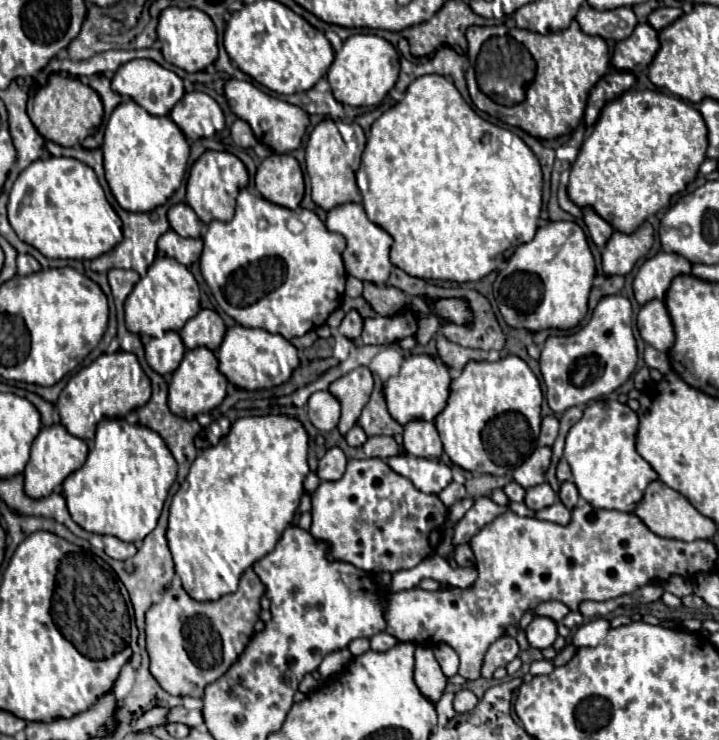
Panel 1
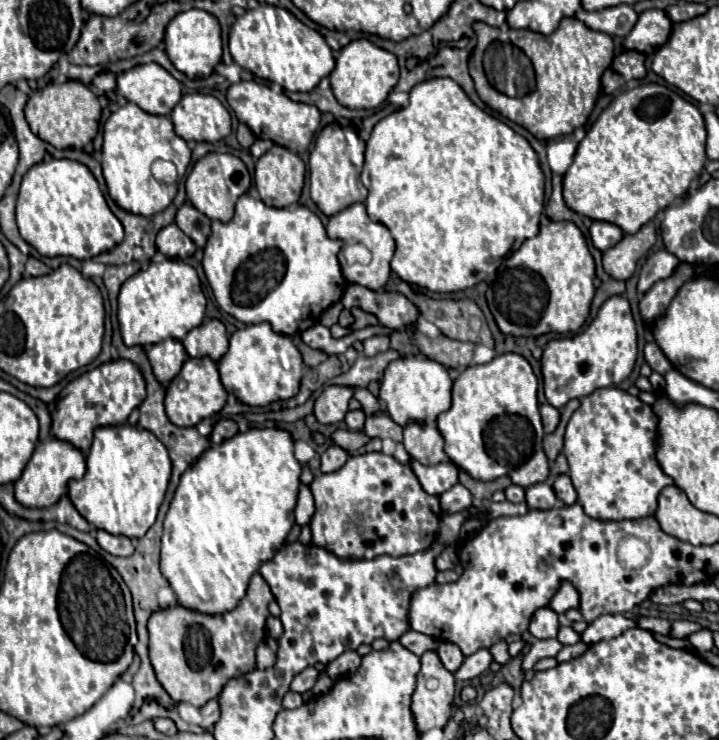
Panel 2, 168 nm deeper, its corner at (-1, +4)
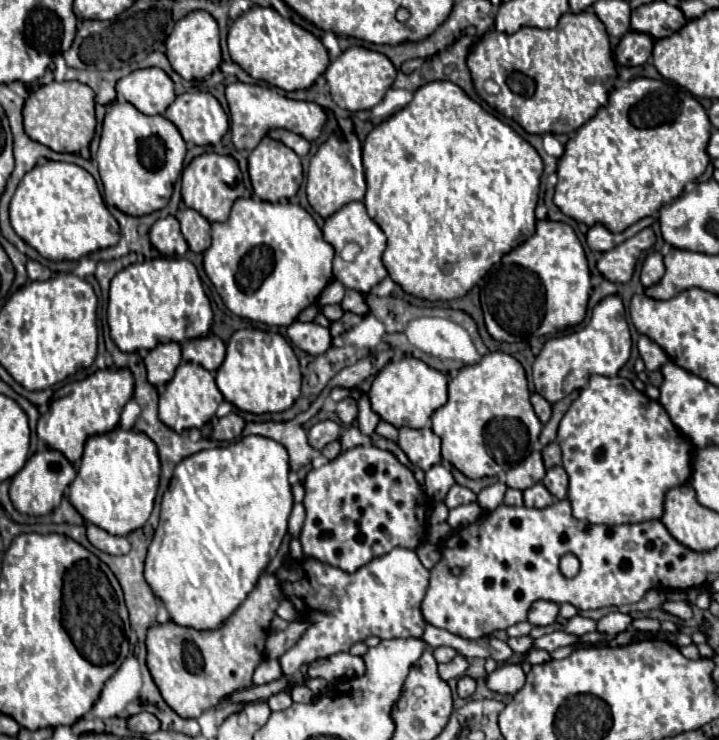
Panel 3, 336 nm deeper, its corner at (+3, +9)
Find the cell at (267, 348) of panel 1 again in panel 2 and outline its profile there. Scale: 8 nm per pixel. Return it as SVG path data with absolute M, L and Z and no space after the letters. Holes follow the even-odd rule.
M260 322L236 330L230 336L230 348L218 360L218 370L224 388L240 402L250 406L266 406L274 400L292 398L298 392L302 378L302 356L288 336L276 334L268 322Z

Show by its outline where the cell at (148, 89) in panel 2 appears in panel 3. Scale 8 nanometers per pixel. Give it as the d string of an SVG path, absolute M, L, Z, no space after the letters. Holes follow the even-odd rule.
M158 67L130 73L118 81L116 91L144 115L164 115L176 97L172 79Z

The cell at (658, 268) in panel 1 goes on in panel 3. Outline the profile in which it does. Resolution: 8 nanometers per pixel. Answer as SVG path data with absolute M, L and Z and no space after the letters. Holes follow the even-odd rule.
M650 253L642 265L642 285L652 287L656 285L664 275L664 261L660 253Z

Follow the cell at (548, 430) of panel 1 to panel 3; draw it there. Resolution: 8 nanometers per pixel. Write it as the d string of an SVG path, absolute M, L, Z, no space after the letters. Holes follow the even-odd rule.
M534 393L532 397L530 397L530 401L532 401L532 407L534 407L534 411L536 411L536 415L538 415L538 419L542 421L542 423L546 423L548 419L550 419L550 413L552 413L552 405L544 399L544 397L540 397L538 393Z

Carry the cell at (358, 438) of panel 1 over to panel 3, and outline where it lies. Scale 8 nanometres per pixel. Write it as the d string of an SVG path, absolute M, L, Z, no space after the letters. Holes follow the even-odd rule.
M352 397L342 399L342 401L338 403L338 407L336 407L336 415L340 417L342 423L352 425L352 423L356 421L356 417L358 417L358 405L356 405L356 401L354 401Z

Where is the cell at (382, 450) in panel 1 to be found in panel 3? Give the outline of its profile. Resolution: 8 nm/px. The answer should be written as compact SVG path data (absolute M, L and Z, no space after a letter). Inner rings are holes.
M320 421L308 431L308 443L314 449L322 449L336 439L340 439L340 427L334 421Z

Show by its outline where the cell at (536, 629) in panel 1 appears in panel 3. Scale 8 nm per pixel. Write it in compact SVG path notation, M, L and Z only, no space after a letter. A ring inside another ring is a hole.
M536 601L528 613L528 621L532 625L550 625L556 621L556 617L558 617L558 605L552 601Z

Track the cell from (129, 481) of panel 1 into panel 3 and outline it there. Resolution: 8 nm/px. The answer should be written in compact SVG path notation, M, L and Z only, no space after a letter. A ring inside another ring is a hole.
M116 427L86 441L82 463L70 485L68 499L84 521L108 533L128 535L148 521L154 507L158 477L160 459L154 441L144 433Z

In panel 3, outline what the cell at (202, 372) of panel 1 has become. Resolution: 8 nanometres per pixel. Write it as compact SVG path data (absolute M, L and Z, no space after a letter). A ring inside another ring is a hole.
M182 361L180 367L176 369L176 375L172 377L172 381L166 385L166 391L160 395L158 417L166 427L170 427L174 431L188 431L192 427L200 429L204 423L208 423L216 415L216 409L222 401L224 401L224 397L216 387L214 375L200 365Z

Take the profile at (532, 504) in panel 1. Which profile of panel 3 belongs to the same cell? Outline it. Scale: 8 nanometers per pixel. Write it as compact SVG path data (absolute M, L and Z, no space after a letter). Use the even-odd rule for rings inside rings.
M536 483L536 485L532 485L530 489L524 491L524 505L526 507L542 509L542 507L552 505L554 501L556 501L556 497L542 483Z

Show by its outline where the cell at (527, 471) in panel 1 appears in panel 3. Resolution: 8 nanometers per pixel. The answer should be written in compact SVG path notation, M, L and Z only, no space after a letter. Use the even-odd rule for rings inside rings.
M534 451L520 465L512 467L506 473L506 485L512 487L512 489L524 491L524 489L540 483L544 479L544 475L546 475L546 469L544 469L544 463L542 463L542 455L540 455L540 451Z

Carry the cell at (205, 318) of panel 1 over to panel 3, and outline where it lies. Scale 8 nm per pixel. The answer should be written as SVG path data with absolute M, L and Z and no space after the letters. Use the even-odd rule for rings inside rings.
M214 335L192 339L182 343L182 357L190 363L202 365L208 371L216 371L226 357L226 345Z

